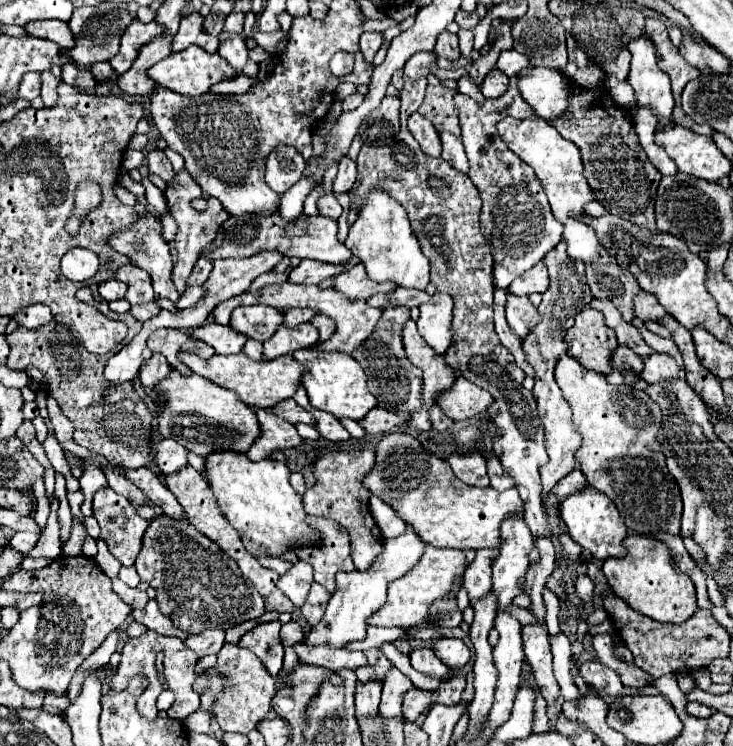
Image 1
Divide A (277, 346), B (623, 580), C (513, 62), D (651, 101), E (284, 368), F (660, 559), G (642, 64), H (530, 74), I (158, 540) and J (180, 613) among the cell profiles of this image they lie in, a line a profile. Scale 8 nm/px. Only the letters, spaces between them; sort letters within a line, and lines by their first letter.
A
B F
C
D G
E
H
I J

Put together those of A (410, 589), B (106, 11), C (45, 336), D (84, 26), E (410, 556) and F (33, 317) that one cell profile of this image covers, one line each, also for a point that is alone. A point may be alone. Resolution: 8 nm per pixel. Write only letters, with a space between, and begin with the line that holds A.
A
B D
C
E
F

